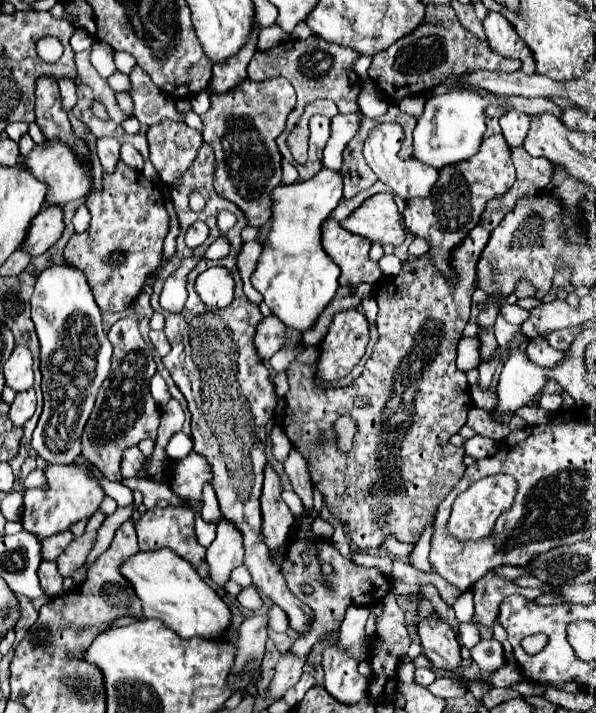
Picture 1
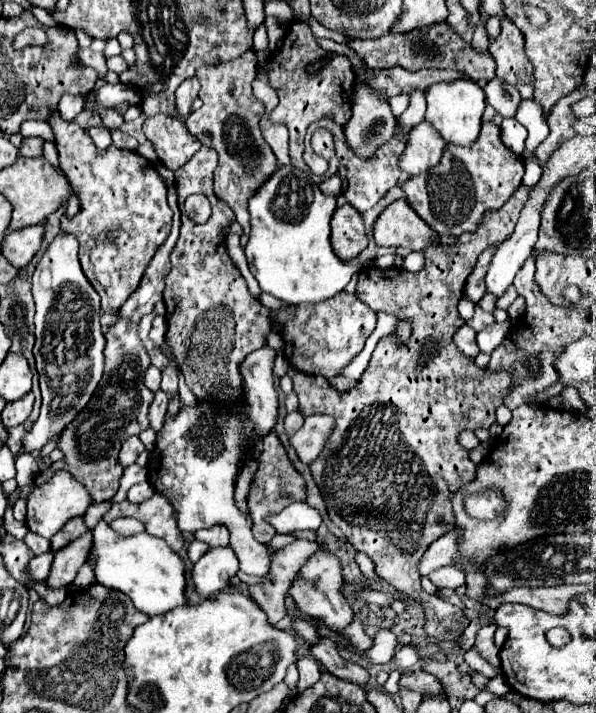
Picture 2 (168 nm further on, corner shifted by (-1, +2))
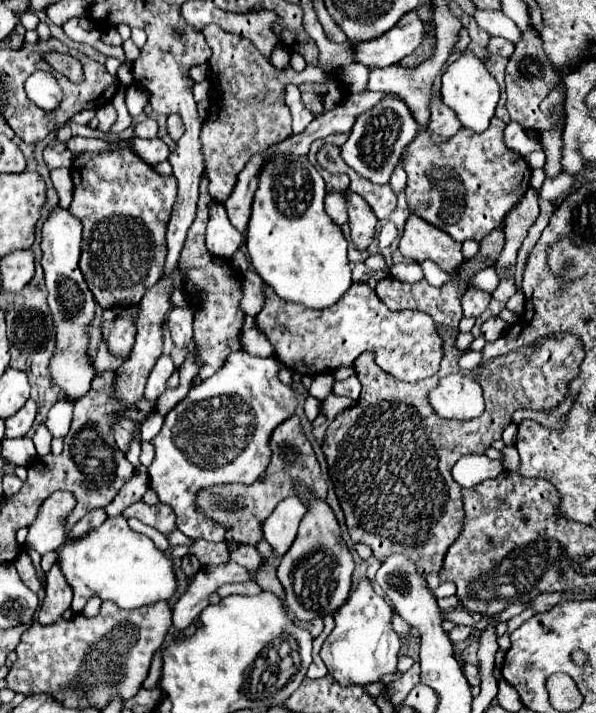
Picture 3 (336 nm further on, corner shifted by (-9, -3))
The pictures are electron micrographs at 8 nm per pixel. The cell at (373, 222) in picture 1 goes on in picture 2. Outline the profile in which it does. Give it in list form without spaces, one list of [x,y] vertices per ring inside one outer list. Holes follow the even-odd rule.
[[[401,198],[391,202],[373,224],[373,238],[379,246],[407,248],[413,252],[423,250],[427,244],[437,244],[437,234],[411,210]]]

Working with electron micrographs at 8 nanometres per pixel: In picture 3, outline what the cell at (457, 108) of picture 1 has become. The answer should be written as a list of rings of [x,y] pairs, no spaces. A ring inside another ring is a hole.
[[[463,51],[463,55],[447,67],[447,71],[441,77],[441,83],[443,103],[447,103],[447,107],[451,107],[457,113],[461,125],[477,133],[485,131],[491,117],[495,115],[495,107],[499,101],[499,83],[485,69],[483,61],[473,51]]]

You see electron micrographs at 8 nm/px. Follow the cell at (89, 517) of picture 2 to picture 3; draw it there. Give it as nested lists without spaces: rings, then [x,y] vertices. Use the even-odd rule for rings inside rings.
[[[139,465],[135,469],[135,475],[123,485],[123,491],[119,491],[119,495],[113,499],[113,503],[109,507],[105,507],[109,517],[119,515],[125,507],[129,507],[135,501],[141,501],[141,497],[145,495],[145,491],[149,489],[149,475],[147,469],[143,465]]]

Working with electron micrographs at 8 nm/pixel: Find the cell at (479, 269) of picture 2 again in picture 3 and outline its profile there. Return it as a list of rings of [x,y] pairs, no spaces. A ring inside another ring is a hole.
[[[467,289],[463,293],[463,299],[461,299],[463,315],[465,317],[479,317],[487,309],[489,301],[491,301],[491,295],[489,293],[479,291],[479,289]]]

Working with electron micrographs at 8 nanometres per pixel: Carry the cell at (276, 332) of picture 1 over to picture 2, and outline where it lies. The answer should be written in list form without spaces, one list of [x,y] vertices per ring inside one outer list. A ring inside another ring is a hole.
[[[263,346],[249,354],[239,366],[245,382],[245,404],[241,410],[231,410],[229,416],[223,412],[215,416],[209,404],[205,406],[199,402],[195,408],[181,410],[175,418],[167,414],[147,466],[155,490],[175,506],[179,528],[183,532],[197,532],[213,524],[225,524],[231,532],[231,548],[241,562],[241,570],[255,576],[265,576],[269,572],[275,550],[253,538],[249,518],[233,504],[233,490],[239,464],[245,458],[245,446],[269,434],[277,420],[277,392],[273,384],[275,356],[277,352],[273,348]]]

